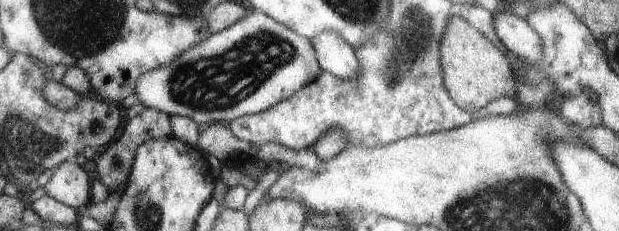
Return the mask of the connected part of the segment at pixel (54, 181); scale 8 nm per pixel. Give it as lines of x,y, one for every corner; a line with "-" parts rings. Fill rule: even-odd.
74,160
60,163
43,188
46,196
79,211
89,204
91,188
88,185
88,175

